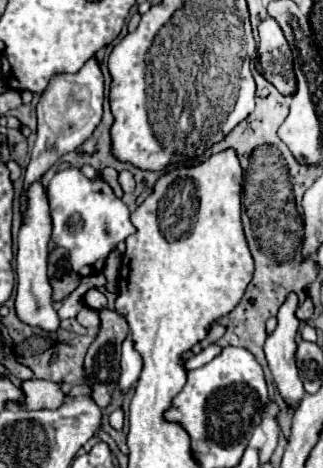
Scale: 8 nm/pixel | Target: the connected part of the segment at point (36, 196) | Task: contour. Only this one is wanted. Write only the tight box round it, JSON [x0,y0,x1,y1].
[16,181,60,331]

